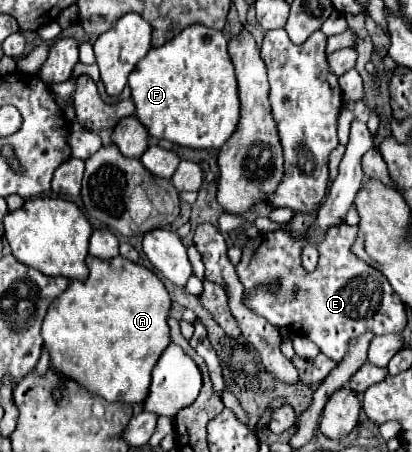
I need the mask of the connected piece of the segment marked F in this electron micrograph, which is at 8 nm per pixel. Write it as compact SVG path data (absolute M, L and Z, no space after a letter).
M189 25L165 45L153 47L129 75L129 87L133 103L137 107L137 119L147 127L153 139L167 139L171 143L193 149L219 149L237 127L237 81L227 51L227 39L217 29L205 25Z

